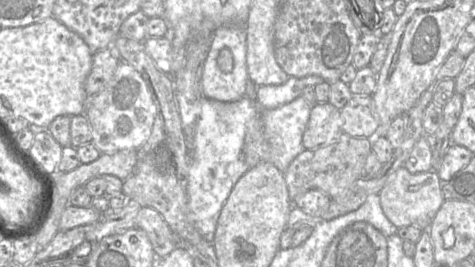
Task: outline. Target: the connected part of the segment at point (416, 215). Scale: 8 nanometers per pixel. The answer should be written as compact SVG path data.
M405 166L400 167L388 178L379 192L383 213L398 229L413 225L428 231L433 218L445 201L442 183L435 171L413 174Z

